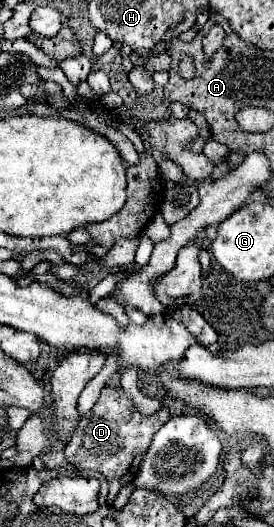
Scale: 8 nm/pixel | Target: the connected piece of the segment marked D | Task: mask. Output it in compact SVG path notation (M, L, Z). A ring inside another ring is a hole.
M104 387L96 405L90 409L88 415L84 415L76 427L76 431L72 433L64 455L68 459L68 463L72 463L78 471L84 469L92 469L98 471L106 477L108 481L108 503L112 505L116 493L134 481L134 477L138 475L140 463L144 459L144 453L148 451L154 433L170 419L170 409L168 407L160 407L156 413L152 415L142 415L134 401L130 399L130 395L122 389L122 387Z

